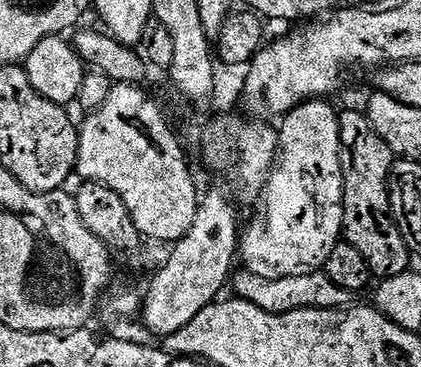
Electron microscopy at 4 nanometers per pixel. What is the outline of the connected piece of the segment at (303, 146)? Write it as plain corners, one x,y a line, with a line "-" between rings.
326,98
309,99
282,116
280,123
283,124
278,124
277,127
279,145
275,164
267,174
267,184
258,192
259,204
255,207
251,224
242,228
237,252
246,270
266,279
324,270
329,255
341,242
343,234
343,174
337,107

